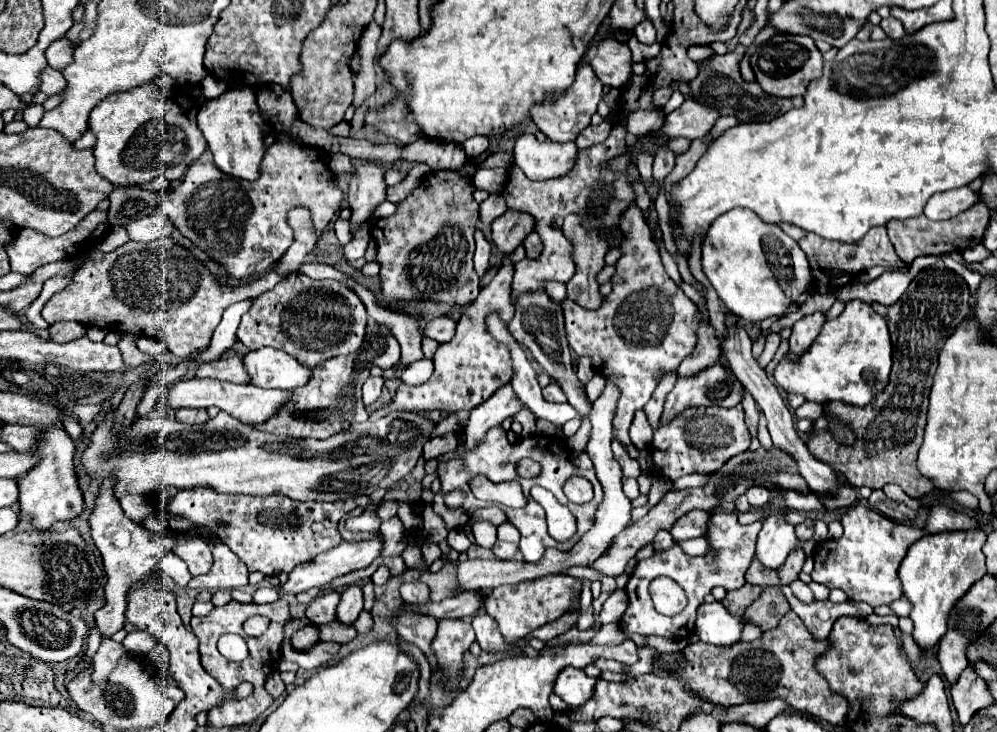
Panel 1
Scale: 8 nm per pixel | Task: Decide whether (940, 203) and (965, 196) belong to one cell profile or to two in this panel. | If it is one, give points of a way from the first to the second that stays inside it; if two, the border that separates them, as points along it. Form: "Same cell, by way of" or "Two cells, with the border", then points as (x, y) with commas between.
Same cell, by way of (952, 200)

